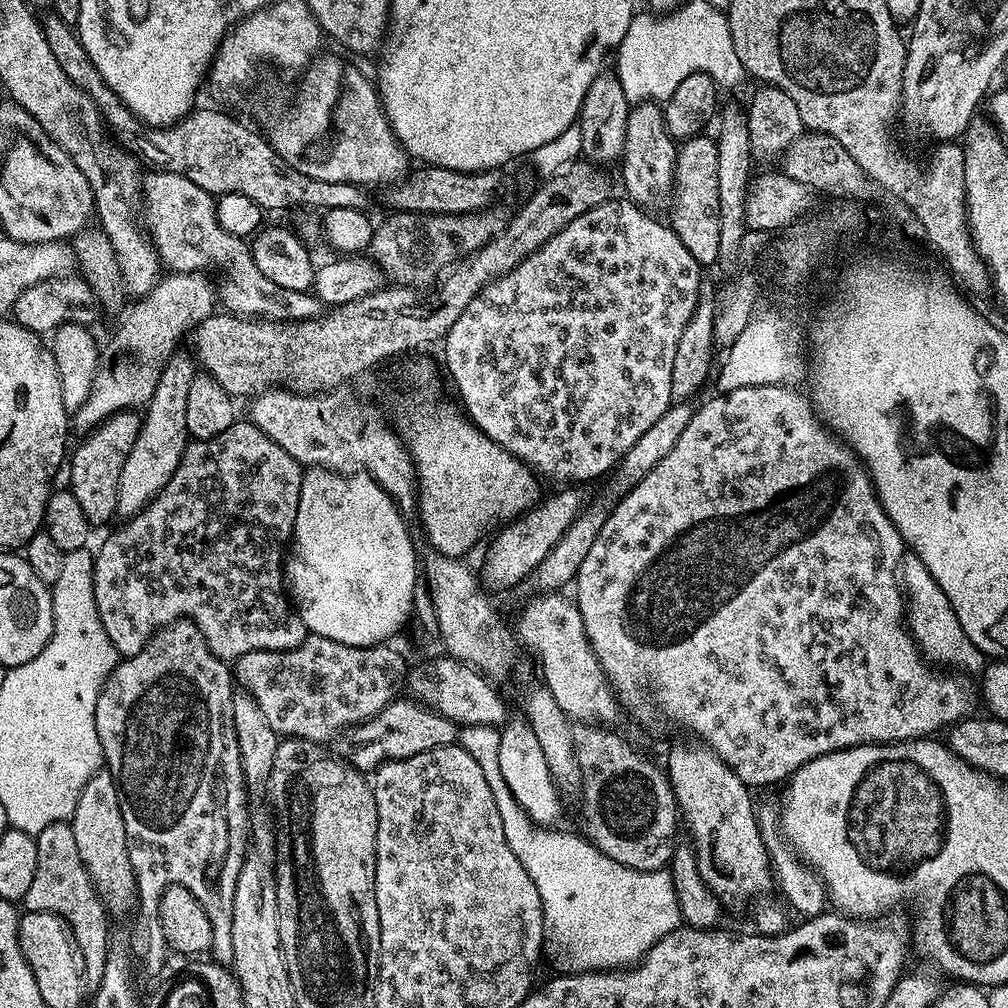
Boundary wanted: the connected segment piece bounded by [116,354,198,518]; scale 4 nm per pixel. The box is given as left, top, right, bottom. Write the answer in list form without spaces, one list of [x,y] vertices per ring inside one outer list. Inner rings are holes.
[[[172,355],[160,369],[158,386],[146,405],[148,414],[146,412],[143,415],[134,450],[130,450],[126,466],[122,466],[122,474],[118,478],[117,517],[131,518],[139,514],[170,482],[174,470],[178,470],[178,464],[182,461],[183,452],[189,446],[190,437],[186,430],[186,394],[190,394],[190,382],[194,382],[198,368],[191,355],[180,355]]]

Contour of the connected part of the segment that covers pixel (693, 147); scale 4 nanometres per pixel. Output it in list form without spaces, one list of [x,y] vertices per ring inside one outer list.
[[[708,134],[697,135],[679,145],[676,154],[674,200],[675,196],[676,205],[672,208],[671,228],[678,234],[682,246],[686,246],[686,250],[690,250],[690,254],[694,254],[696,261],[702,266],[715,265],[720,258],[720,243],[722,242],[718,192],[718,146],[716,145],[716,140],[713,137],[708,137]]]

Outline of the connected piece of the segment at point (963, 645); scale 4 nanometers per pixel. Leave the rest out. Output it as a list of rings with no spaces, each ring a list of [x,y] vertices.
[[[908,550],[900,557],[898,580],[906,601],[906,627],[911,639],[916,641],[921,657],[933,665],[949,664],[952,667],[949,669],[961,673],[979,673],[986,664],[984,653],[972,645],[970,638],[966,638],[946,594],[942,594],[938,582],[934,582],[930,570],[926,570],[922,558],[918,558],[915,552]]]

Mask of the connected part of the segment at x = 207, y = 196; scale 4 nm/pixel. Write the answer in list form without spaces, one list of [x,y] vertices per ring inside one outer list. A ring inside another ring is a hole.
[[[163,170],[149,173],[148,181],[145,179],[142,184],[142,208],[156,253],[167,267],[169,264],[172,272],[204,272],[204,260],[192,260],[192,236],[188,236],[188,232],[196,232],[196,228],[192,228],[188,220],[200,220],[200,216],[215,212],[216,200],[212,193],[202,190],[202,186],[194,186],[185,176]]]

